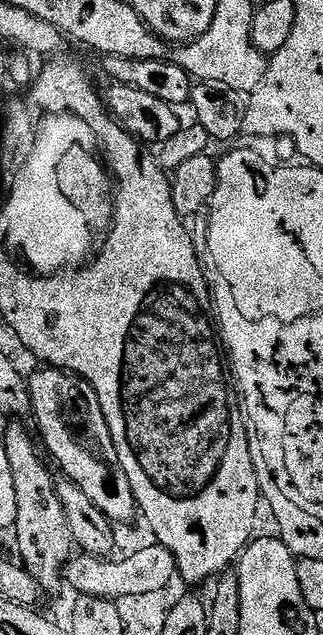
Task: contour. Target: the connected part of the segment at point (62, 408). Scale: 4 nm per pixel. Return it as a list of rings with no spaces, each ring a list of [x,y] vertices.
[[[38,369],[34,376],[29,376],[30,410],[32,420],[38,426],[37,438],[45,454],[52,460],[53,466],[62,470],[65,478],[72,480],[76,489],[104,513],[111,524],[130,523],[136,519],[138,502],[134,499],[132,485],[120,465],[108,421],[100,409],[96,389],[76,375],[57,369]]]

